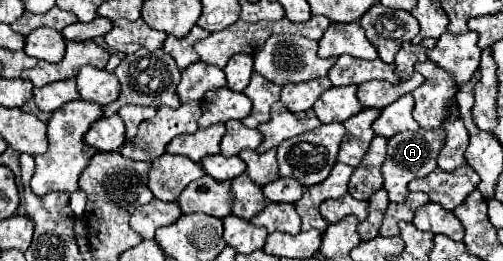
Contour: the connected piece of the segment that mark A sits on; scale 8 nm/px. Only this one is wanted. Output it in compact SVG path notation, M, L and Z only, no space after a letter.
M442 127L434 131L428 131L428 129L402 131L388 139L388 159L382 165L382 177L384 177L384 189L388 191L388 197L392 203L402 203L406 199L408 183L412 179L426 177L438 167L436 159L440 149L444 147L444 141L446 141L446 131Z

